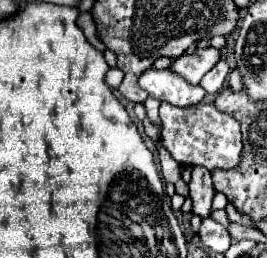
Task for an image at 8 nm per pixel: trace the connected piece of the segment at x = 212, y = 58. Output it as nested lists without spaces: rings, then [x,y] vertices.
[[[200,45],[196,53],[182,55],[174,61],[172,69],[174,73],[186,77],[186,81],[192,81],[192,85],[198,85],[200,79],[206,75],[208,69],[212,69],[222,57],[222,51],[212,45]]]

